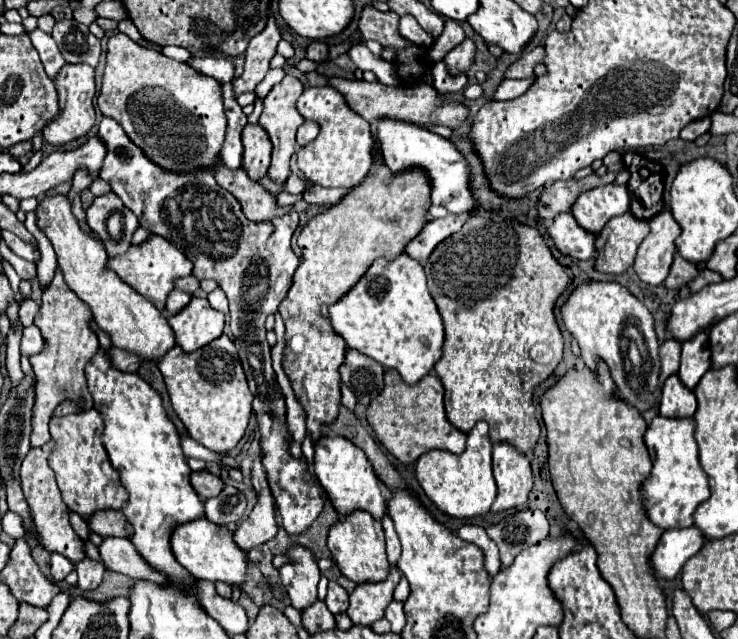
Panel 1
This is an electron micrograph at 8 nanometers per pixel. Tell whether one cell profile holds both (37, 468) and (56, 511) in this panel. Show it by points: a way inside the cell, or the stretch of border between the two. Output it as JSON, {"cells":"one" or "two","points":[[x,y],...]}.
{"cells":"one","points":[[54,491]]}

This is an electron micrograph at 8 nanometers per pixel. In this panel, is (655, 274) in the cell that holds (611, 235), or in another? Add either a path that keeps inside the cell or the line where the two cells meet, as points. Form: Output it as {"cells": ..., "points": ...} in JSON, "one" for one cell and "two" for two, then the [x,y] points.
{"cells":"two","points":[[633,267],[638,248],[650,233],[649,220]]}

